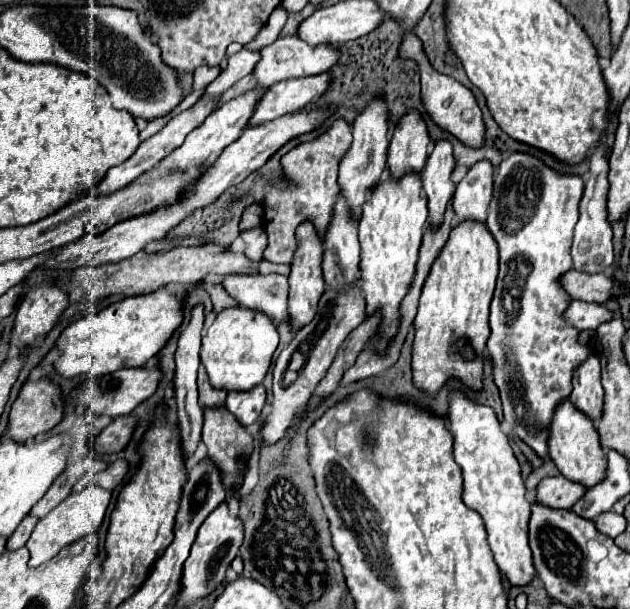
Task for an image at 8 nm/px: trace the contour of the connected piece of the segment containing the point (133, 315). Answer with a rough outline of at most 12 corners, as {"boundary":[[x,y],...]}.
{"boundary":[[161,288],[69,324],[57,374],[139,368],[181,324]]}

